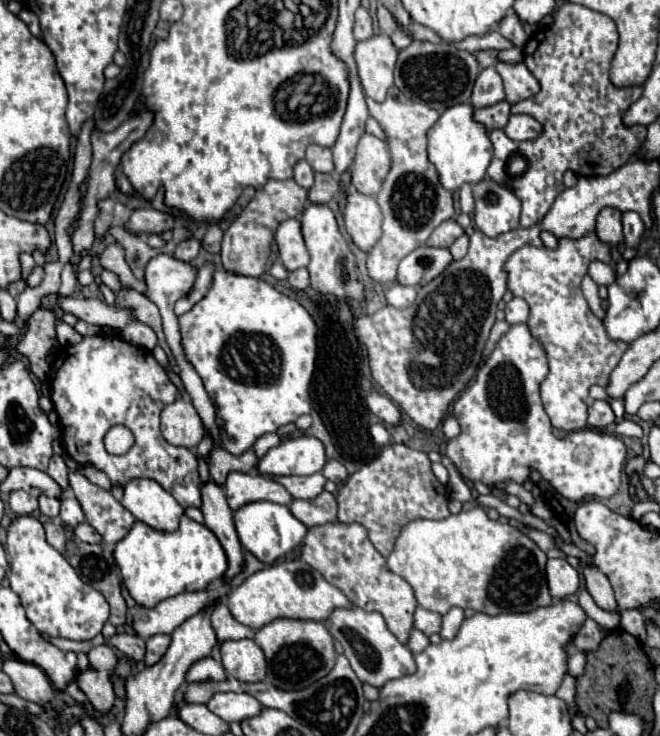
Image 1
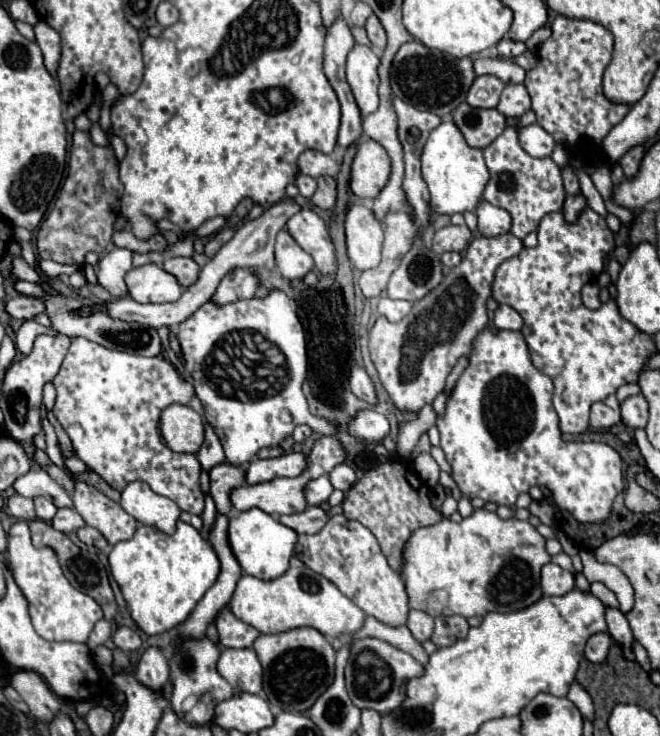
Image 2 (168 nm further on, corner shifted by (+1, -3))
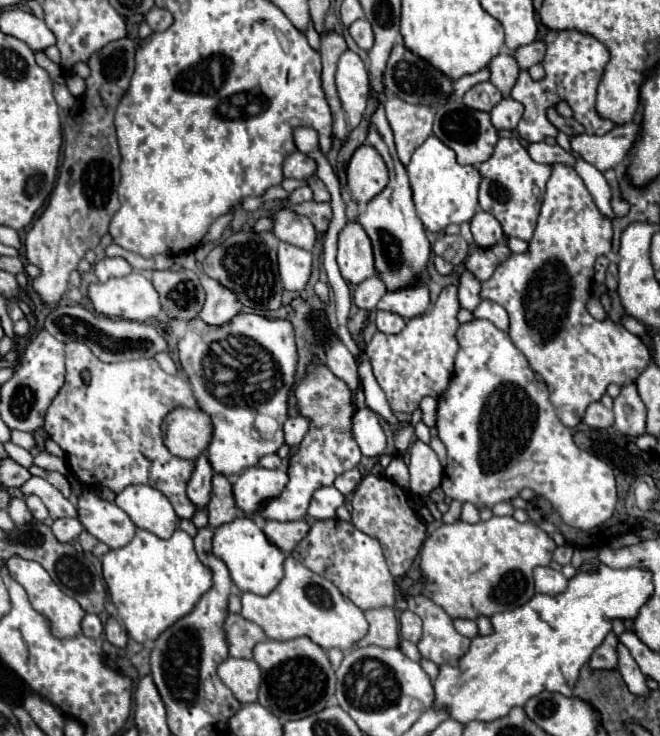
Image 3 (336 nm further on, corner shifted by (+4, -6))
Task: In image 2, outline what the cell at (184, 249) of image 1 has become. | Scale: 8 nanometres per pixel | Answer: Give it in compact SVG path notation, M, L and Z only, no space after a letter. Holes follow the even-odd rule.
M189 257L165 259L163 269L167 273L171 273L181 287L191 287L197 281L197 277L199 277L199 265L193 259L189 259Z

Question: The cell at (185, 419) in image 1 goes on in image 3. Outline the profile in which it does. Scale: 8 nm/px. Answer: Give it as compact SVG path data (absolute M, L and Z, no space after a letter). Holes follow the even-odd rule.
M174 408L164 418L164 444L166 448L186 460L196 460L210 444L212 422L202 410Z

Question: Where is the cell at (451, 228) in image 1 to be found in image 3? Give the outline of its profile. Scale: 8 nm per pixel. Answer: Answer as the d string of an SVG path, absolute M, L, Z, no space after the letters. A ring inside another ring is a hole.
M444 234L444 236L440 236L436 240L432 250L434 250L436 256L442 256L444 260L452 262L454 266L460 266L468 256L468 244L466 244L466 240L462 236Z

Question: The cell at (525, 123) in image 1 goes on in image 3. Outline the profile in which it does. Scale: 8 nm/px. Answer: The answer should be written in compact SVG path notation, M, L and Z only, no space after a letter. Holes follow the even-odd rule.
M530 142L528 144L528 156L534 160L534 162L542 162L542 164L554 164L554 162L560 162L560 164L568 164L568 166L574 166L576 158L562 150L560 146L550 146L546 142Z

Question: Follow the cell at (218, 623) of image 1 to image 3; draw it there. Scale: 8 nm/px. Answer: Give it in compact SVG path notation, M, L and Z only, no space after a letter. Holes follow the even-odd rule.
M230 614L224 622L224 634L234 658L252 658L252 648L258 642L266 640L262 628L250 620L244 620L240 614Z

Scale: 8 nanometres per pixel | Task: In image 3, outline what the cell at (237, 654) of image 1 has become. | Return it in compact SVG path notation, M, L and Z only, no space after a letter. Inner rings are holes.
M226 658L218 666L220 680L232 690L238 702L250 704L258 700L260 688L260 666L246 658Z

